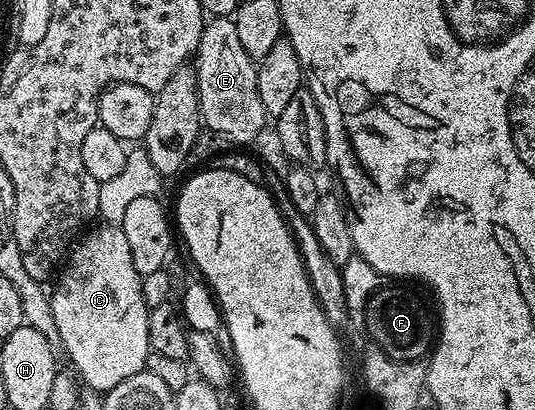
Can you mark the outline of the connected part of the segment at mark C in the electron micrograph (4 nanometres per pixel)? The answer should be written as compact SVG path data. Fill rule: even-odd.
M120 225L100 226L94 226L68 252L52 284L49 304L51 313L55 313L61 347L73 362L72 370L88 390L104 393L115 389L119 381L127 381L127 377L145 370L151 350L151 308L143 301L142 275L135 269L135 261L131 261L123 229Z

